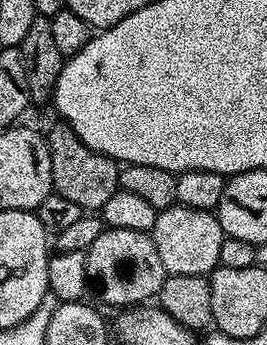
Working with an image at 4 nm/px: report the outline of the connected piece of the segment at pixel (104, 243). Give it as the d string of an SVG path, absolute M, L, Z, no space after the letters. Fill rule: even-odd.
M107 227L103 235L99 235L95 243L91 243L85 258L89 289L97 292L96 300L102 306L137 307L142 303L152 302L163 287L167 276L163 259L159 259L159 251L155 251L152 236L139 231L123 231Z

